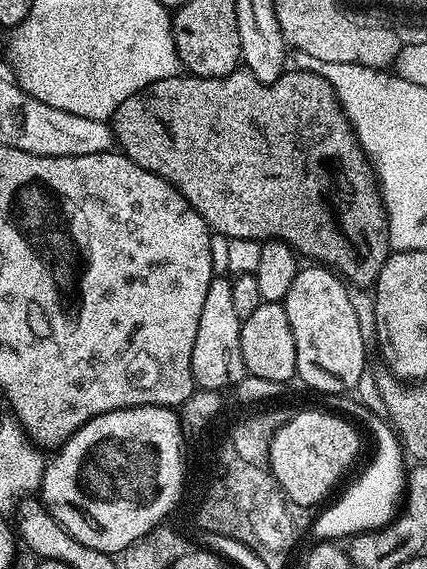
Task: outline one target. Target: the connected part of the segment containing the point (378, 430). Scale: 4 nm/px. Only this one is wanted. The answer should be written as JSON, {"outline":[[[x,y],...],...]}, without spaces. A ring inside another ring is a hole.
{"outline":[[[329,395],[327,403],[336,407],[339,412],[366,423],[367,429],[374,434],[376,449],[366,469],[344,491],[344,493],[330,507],[326,508],[319,516],[315,516],[311,524],[311,536],[318,541],[340,541],[351,538],[363,531],[377,531],[386,527],[398,514],[406,489],[408,474],[406,455],[401,445],[401,440],[394,431],[393,426],[381,415],[371,413],[362,404],[352,401],[348,395]]]}

